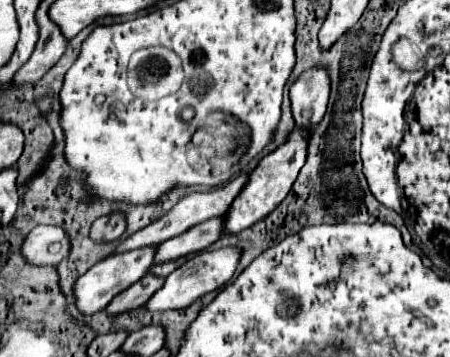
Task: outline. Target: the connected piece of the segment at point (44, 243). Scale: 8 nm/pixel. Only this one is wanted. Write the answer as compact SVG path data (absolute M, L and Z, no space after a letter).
M37 226L25 238L21 252L35 266L59 264L71 252L69 234L63 226Z

